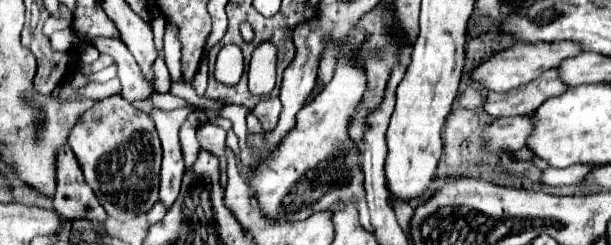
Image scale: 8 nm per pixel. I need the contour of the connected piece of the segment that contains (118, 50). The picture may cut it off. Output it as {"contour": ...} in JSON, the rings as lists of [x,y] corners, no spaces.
{"contour":[[[69,19],[69,29],[85,43],[93,45],[99,53],[107,53],[115,59],[115,63],[119,65],[117,73],[119,73],[119,79],[121,79],[121,85],[123,85],[123,97],[127,101],[135,101],[135,99],[147,99],[153,95],[153,89],[149,87],[149,83],[143,79],[141,75],[141,69],[139,65],[135,63],[133,55],[129,53],[129,49],[125,47],[123,41],[119,39],[111,39],[111,37],[87,37],[87,35],[81,35],[79,31],[73,29],[73,19]]]}

